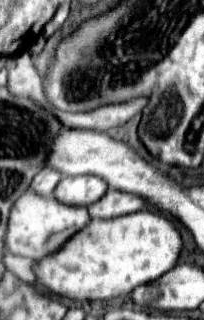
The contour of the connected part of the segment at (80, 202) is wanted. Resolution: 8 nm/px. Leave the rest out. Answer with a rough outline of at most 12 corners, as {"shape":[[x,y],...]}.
{"shape":[[66,176],[54,198],[68,206],[90,206],[108,184],[96,176]]}

